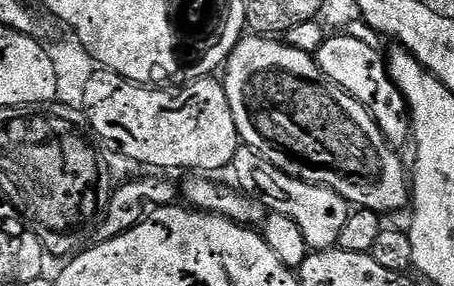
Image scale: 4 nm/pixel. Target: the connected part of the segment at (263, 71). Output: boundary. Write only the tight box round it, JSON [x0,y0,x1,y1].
[221,36,408,216]

